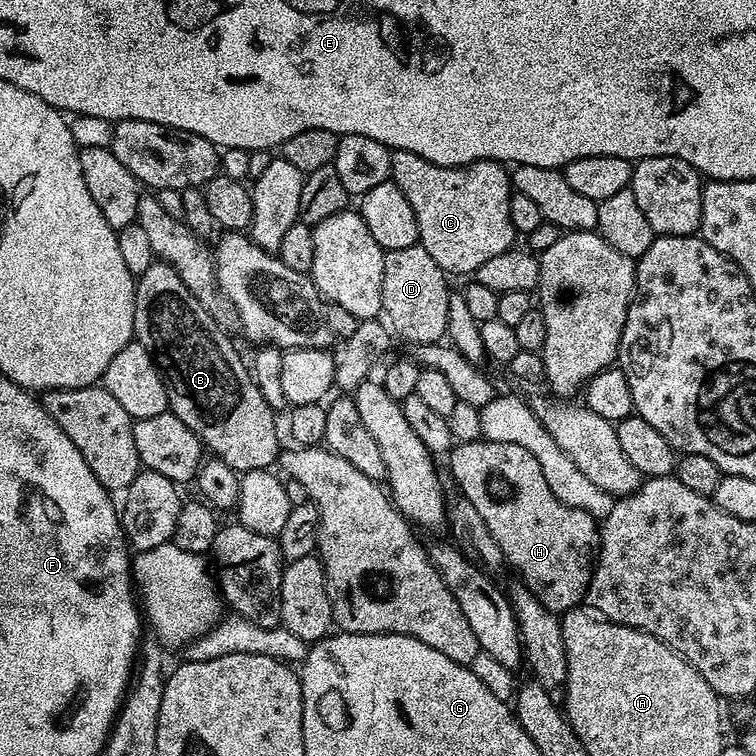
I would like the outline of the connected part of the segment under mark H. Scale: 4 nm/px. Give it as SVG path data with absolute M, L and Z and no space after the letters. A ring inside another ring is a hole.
M481 438L469 444L456 444L447 460L460 487L459 495L482 514L482 522L486 522L486 530L494 534L494 542L498 542L507 567L520 575L517 576L519 583L532 591L552 613L563 614L577 607L587 597L588 584L592 581L594 557L598 552L597 517L554 498L550 486L546 486L546 474L542 474L542 466L538 466L538 458L534 458L530 450L522 450L522 446Z

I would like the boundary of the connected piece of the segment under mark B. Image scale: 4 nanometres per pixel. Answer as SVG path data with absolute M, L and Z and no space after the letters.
M154 262L141 274L135 277L136 297L134 298L134 336L142 346L146 346L150 350L155 350L156 365L160 368L160 375L163 376L165 384L168 386L168 406L172 415L182 418L182 422L186 422L186 426L190 426L190 430L194 430L194 434L198 434L198 438L204 444L205 449L215 459L226 462L226 466L230 466L235 472L245 473L254 470L262 470L263 468L271 469L277 463L278 457L282 451L282 443L280 444L280 436L276 433L276 416L277 413L266 402L266 398L262 398L262 394L258 390L258 386L252 380L252 374L249 365L240 357L240 352L236 349L236 344L220 329L220 324L214 317L208 313L209 305L205 301L200 300L187 289L187 286L179 277L179 272L170 264L163 262Z

